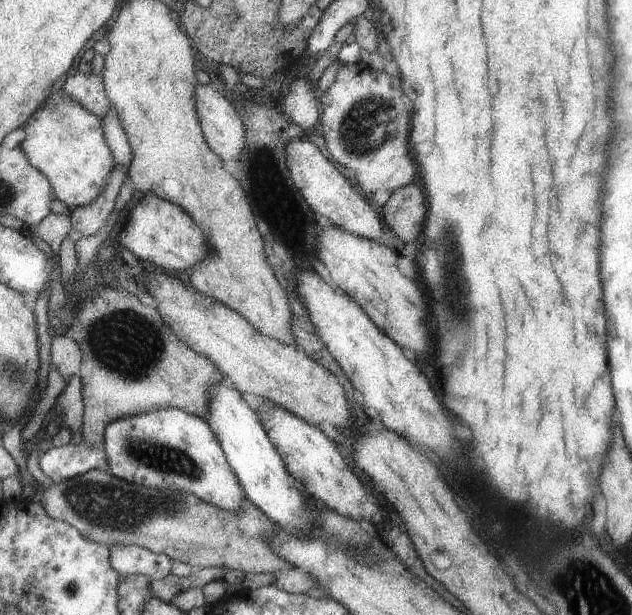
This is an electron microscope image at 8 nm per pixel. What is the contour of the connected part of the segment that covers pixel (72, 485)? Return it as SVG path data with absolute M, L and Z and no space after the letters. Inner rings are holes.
M91 470L61 484L53 482L49 488L35 480L33 490L41 496L41 504L45 504L51 518L73 524L83 536L109 548L123 544L141 546L155 554L163 552L173 560L199 570L215 566L253 574L297 570L295 564L287 562L273 548L271 540L281 532L279 526L253 502L251 506L243 506L245 510L239 516L205 502L195 494L173 488L145 488L103 470Z

